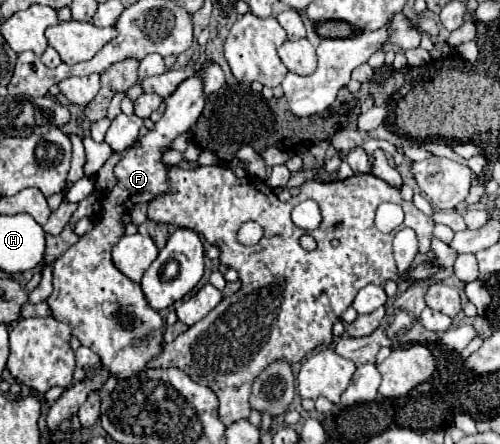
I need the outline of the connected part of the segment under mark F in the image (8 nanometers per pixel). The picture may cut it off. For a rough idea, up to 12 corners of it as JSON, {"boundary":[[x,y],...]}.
{"boundary":[[190,77],[114,167],[94,229],[54,261],[52,317],[118,379],[162,317],[114,263],[124,215],[170,195],[162,155],[204,109]]}

